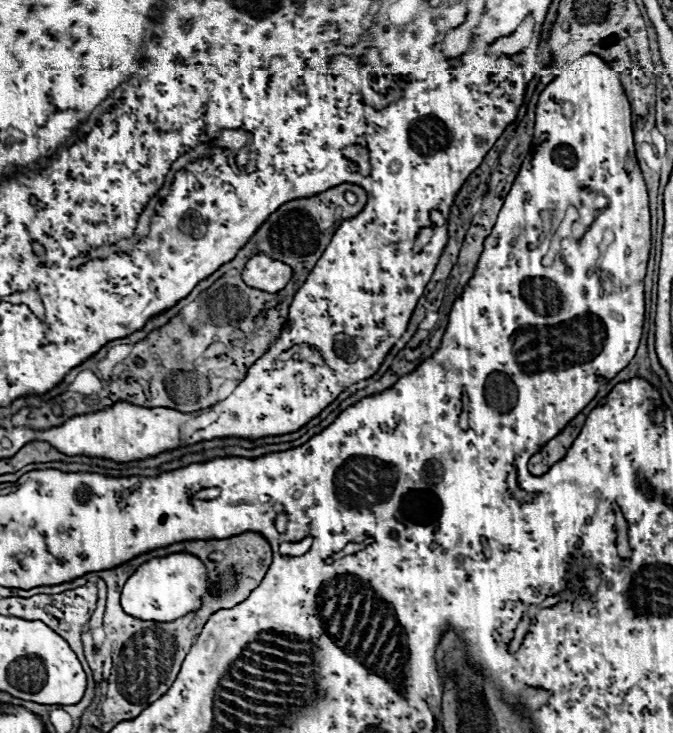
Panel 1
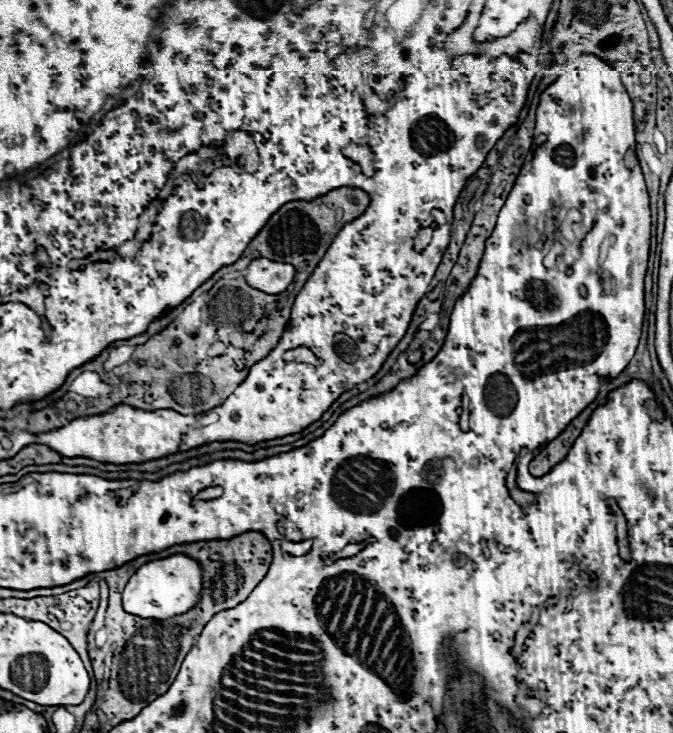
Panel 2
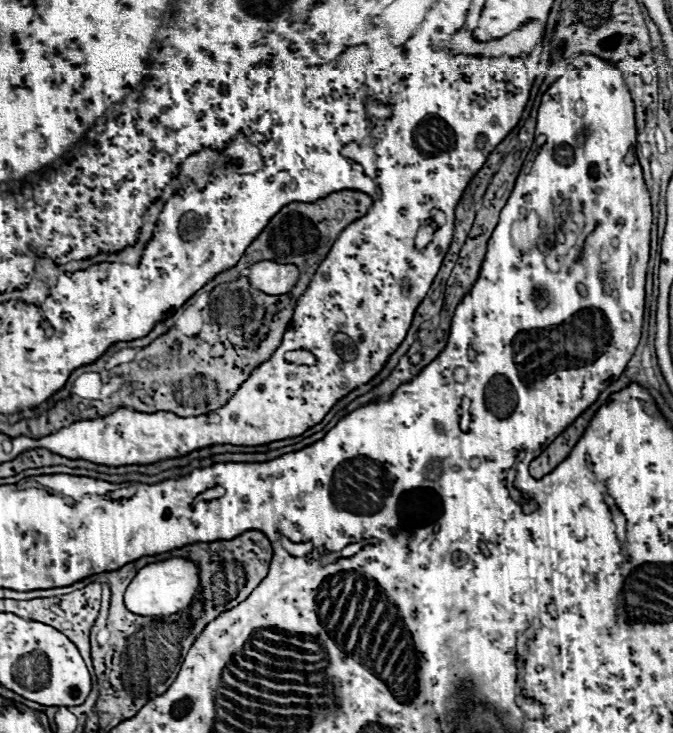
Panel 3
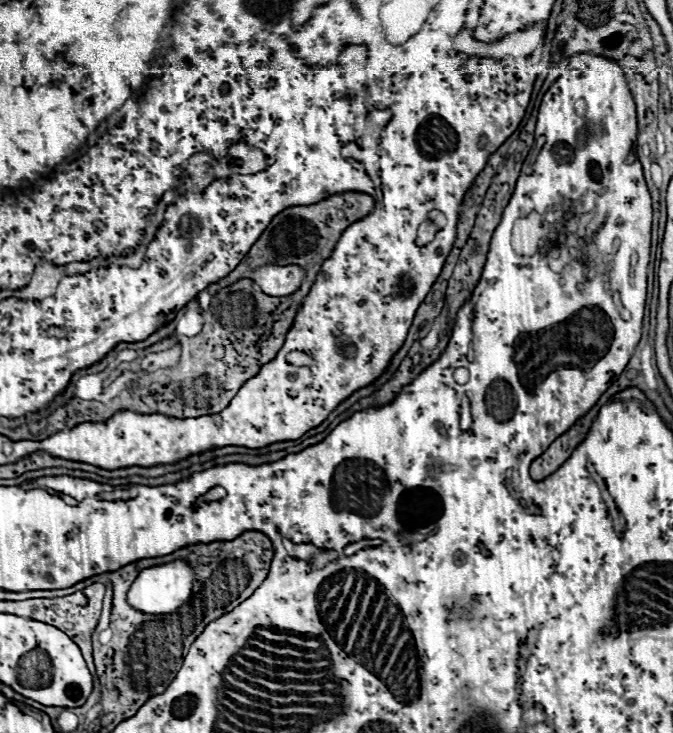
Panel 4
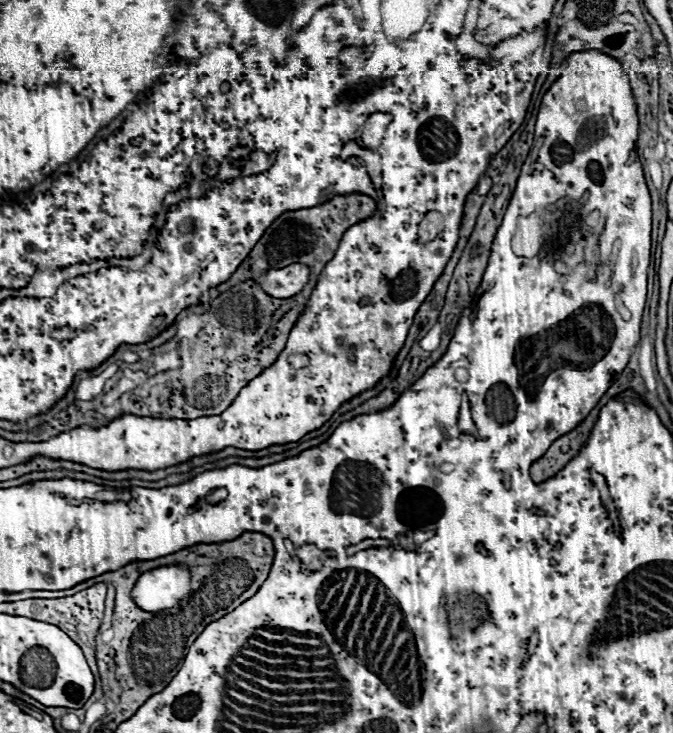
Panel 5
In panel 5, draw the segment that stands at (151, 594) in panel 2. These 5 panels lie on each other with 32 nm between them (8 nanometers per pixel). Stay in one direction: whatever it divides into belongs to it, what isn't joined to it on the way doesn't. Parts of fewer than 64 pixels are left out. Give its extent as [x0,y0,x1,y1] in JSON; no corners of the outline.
[134,566,190,612]

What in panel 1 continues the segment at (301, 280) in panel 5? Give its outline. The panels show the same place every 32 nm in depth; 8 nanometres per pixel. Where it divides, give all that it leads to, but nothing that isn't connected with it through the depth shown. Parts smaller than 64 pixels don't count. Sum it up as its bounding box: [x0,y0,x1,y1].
[242,254,292,292]

